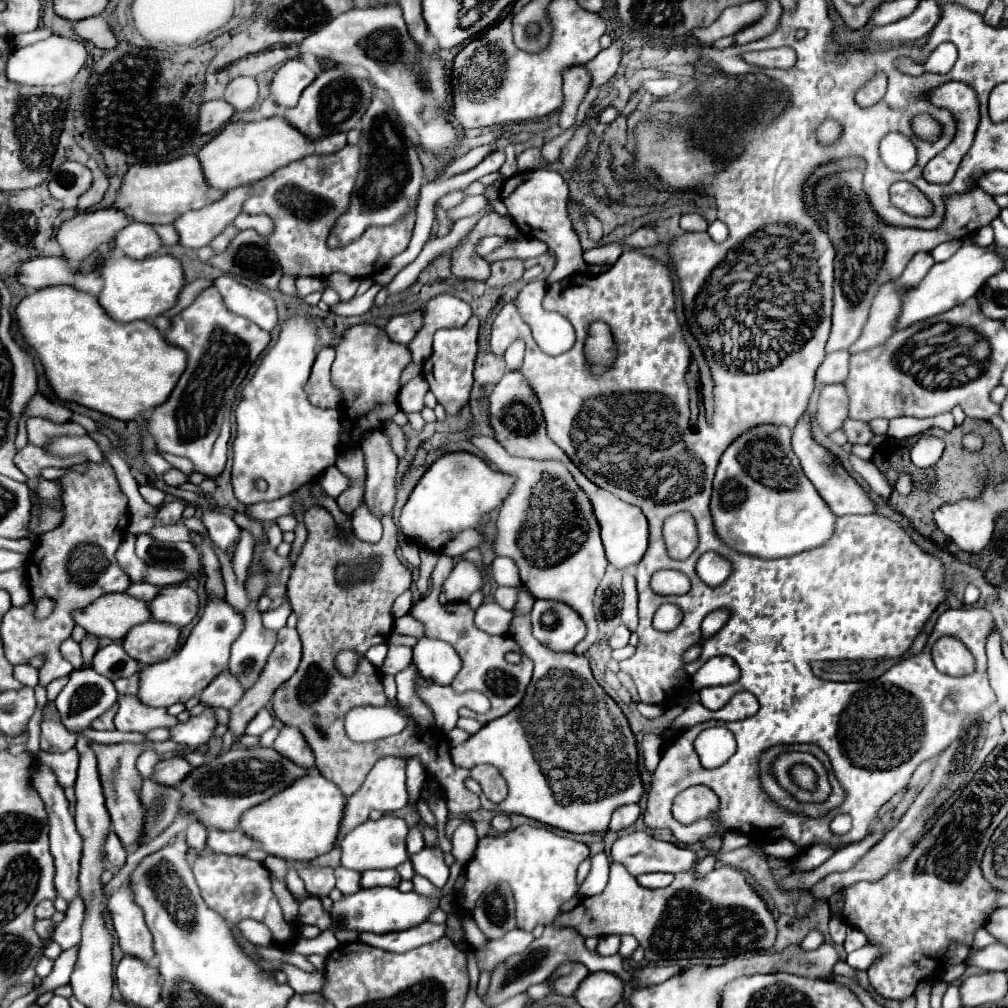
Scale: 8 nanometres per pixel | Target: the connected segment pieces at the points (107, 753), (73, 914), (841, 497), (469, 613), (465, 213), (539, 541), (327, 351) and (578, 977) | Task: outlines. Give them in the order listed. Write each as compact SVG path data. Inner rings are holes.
M146 741L146 743L114 743L114 745L102 745L102 743L90 743L92 751L96 753L98 759L98 773L106 797L106 809L112 817L112 829L122 841L124 847L134 847L142 835L142 825L144 825L144 809L138 799L138 789L142 783L142 777L138 777L136 771L136 759L140 757L142 751L146 749L164 749L164 753L178 749L176 743L172 741Z
M76 899L53 932L52 940L56 941L62 950L70 949L80 943L82 919L84 919L84 905L80 899Z
M804 413L796 427L794 427L794 435L792 435L792 447L794 453L798 455L802 469L806 473L806 477L814 483L814 487L818 487L818 493L822 495L822 499L830 505L830 509L836 515L848 515L848 513L876 513L876 503L868 497L868 493L850 477L850 473L842 467L842 463L838 461L838 457L834 457L824 445L820 445L812 433L810 433L810 417Z
M441 555L432 574L432 588L433 590L424 597L418 597L414 603L412 603L412 609L410 609L410 615L418 621L422 621L426 625L426 637L432 637L432 639L442 639L446 643L450 643L456 653L460 655L462 659L462 669L460 673L454 677L454 691L458 693L464 693L464 691L482 691L490 697L492 701L492 709L484 715L478 715L478 713L472 713L470 709L460 709L460 717L472 717L476 721L480 721L482 725L490 723L492 719L498 719L506 713L510 713L524 697L524 691L530 683L530 677L532 677L532 661L522 655L522 663L508 663L504 659L506 653L514 651L514 653L520 653L520 647L518 643L512 639L512 637L494 637L494 635L488 635L484 631L480 631L476 625L474 625L474 609L470 609L468 603L446 603L446 605L440 605L439 595L441 593L441 586L446 578L449 576L454 566L454 559Z
M484 195L466 197L460 205L456 205L454 209L448 209L448 211L446 211L446 215L448 215L450 223L456 223L456 221L458 221L458 219L462 219L462 217L470 217L470 215L478 213L480 209L484 209L484 205L486 205L486 209L488 209L488 211L494 211L494 209L492 209L492 205L488 203L488 199L486 199Z
M474 435L472 443L498 467L498 471L516 477L516 483L504 499L504 507L500 509L496 521L496 553L514 559L524 587L536 599L564 601L580 613L580 617L586 621L588 635L582 645L574 647L574 653L584 655L598 639L598 621L592 599L608 565L598 519L594 519L590 499L586 499L586 493L558 461L514 457L492 437Z
M324 347L320 349L316 363L312 367L312 375L308 379L306 385L306 393L310 397L310 403L318 405L318 407L336 407L342 399L342 393L338 387L334 387L332 379L330 379L330 367L336 359L336 353L332 347Z
M564 963L554 977L554 993L558 995L574 995L578 985L588 977L588 969L582 963Z

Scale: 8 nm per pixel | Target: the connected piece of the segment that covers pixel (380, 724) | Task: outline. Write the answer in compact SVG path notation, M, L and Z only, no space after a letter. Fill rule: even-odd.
M384 675L382 685L386 689L388 703L382 707L354 707L346 715L346 733L352 741L368 743L382 737L388 737L388 727L394 733L400 733L408 727L408 719L400 715L396 705L396 681L394 675Z

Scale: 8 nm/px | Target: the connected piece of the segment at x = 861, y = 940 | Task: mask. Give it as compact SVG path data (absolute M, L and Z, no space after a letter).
M848 927L848 935L846 935L846 943L844 943L846 953L860 949L864 943L866 943L866 937L862 935L862 931L856 931L856 927Z

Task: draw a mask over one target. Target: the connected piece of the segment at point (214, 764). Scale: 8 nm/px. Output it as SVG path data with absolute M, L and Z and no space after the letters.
M270 747L230 749L220 757L210 757L206 765L192 769L192 773L178 785L178 789L184 793L182 809L190 811L206 827L234 831L244 811L264 803L266 799L298 781L298 777L304 777L308 773L310 769L298 767L294 761L278 755Z

